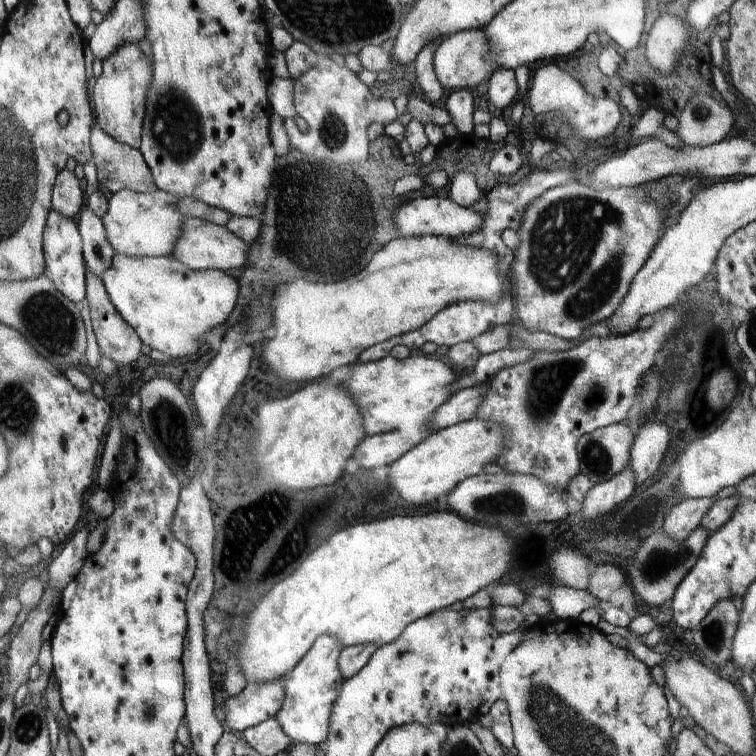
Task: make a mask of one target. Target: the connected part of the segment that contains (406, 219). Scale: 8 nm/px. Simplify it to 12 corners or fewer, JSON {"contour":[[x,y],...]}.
{"contour":[[433,195],[406,202],[400,237],[457,239],[478,232],[481,213]]}

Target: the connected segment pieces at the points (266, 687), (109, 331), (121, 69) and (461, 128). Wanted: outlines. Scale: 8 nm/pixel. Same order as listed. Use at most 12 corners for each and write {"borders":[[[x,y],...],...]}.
{"borders":[[[283,678],[247,682],[228,698],[230,731],[274,717],[284,698]],[[86,271],[86,300],[102,357],[132,364],[143,342],[103,282]],[[123,44],[94,82],[94,122],[141,145],[151,61]],[[455,89],[444,108],[459,134],[473,132],[476,102],[466,89]]]}

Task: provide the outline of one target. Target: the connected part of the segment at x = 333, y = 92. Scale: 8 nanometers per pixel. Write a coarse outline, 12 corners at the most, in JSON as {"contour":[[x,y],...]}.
{"contour":[[320,56],[295,80],[292,148],[369,157],[368,126],[398,118],[348,67]]}

